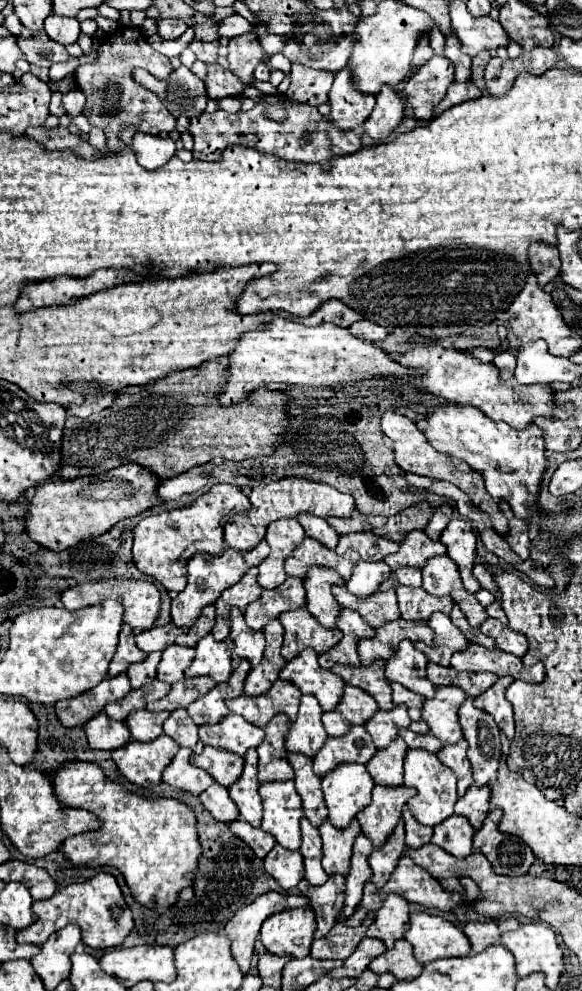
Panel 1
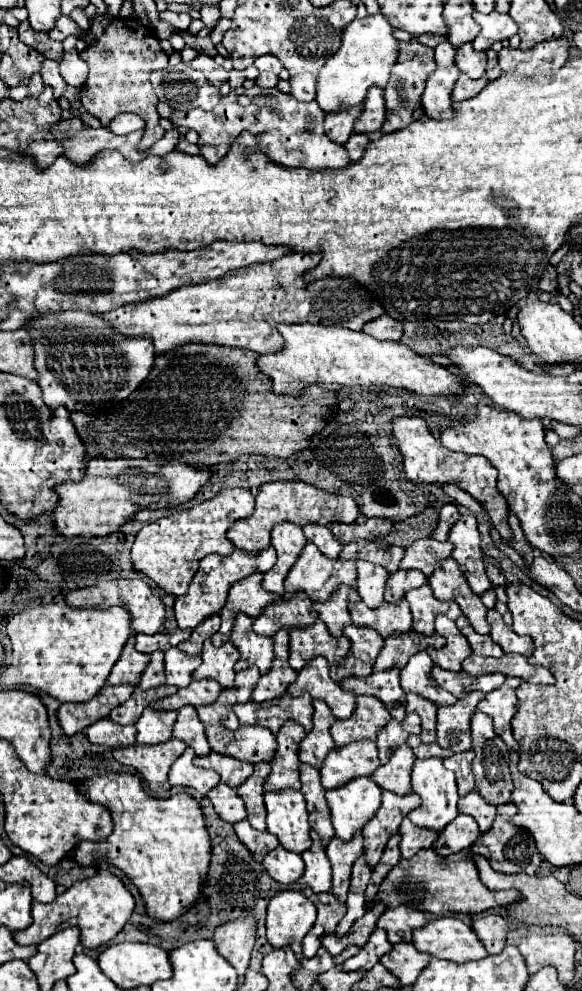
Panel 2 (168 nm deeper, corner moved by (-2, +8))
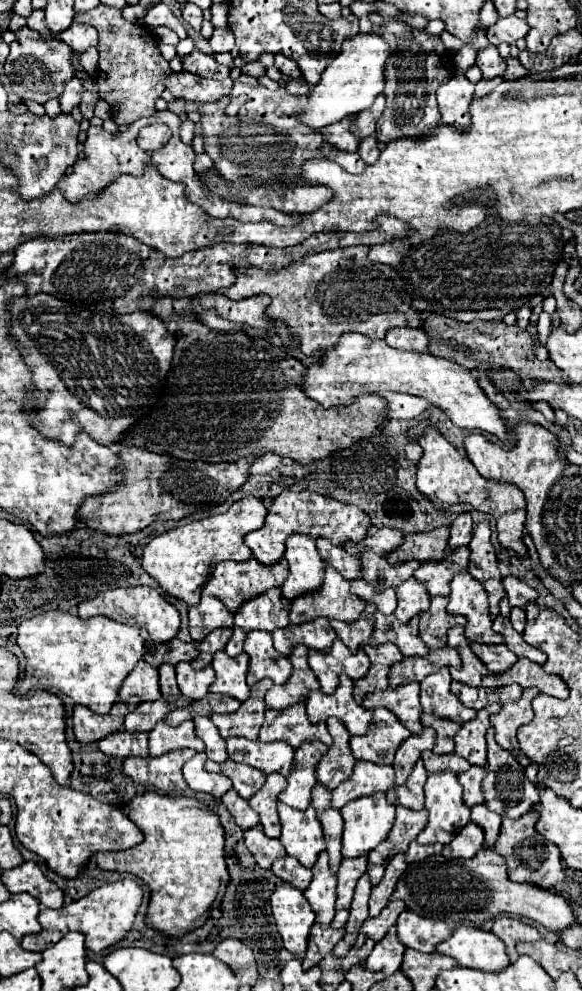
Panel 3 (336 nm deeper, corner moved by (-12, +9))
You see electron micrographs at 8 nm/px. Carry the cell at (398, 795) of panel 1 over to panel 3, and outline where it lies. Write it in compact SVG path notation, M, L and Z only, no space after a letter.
M397 806L397 818L389 836L375 850L369 852L367 872L369 872L371 884L381 882L389 858L397 852L405 852L409 842L415 840L417 834L425 828L425 822L427 822L425 810L411 810L405 806Z

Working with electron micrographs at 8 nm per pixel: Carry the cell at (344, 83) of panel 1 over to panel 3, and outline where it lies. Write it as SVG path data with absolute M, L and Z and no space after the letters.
M339 132L335 138L327 138L327 142L345 152L357 152L359 146L359 140L351 132Z

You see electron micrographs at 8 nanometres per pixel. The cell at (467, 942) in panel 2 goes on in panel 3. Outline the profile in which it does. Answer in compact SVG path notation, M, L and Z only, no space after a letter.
M469 922L457 926L447 940L439 942L437 952L455 958L463 968L497 972L509 966L505 944L493 932L481 930Z

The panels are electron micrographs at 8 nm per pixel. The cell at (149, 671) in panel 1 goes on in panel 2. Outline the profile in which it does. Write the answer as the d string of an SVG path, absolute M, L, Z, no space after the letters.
M155 651L151 653L151 661L141 677L141 683L139 687L141 689L153 689L153 687L159 687L159 685L165 685L165 673L163 673L163 651Z

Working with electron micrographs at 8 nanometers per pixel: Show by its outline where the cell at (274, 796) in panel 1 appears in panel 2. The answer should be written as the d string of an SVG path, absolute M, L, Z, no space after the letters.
M287 789L279 793L265 793L267 831L277 835L283 849L303 853L311 847L309 821L305 797L301 791Z

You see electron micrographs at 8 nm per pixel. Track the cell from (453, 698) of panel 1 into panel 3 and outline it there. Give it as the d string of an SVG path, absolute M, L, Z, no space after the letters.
M489 704L481 710L477 710L477 716L469 722L463 722L459 726L459 732L455 734L455 752L463 756L469 764L485 764L487 762L487 744L485 744L485 732L489 728L489 716L495 714L501 708L501 704Z

